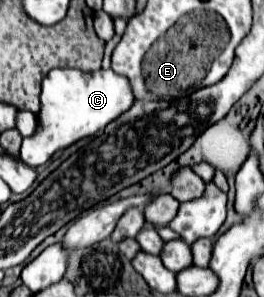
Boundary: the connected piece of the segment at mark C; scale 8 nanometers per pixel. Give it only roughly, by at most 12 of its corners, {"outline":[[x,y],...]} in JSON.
{"outline":[[52,69],[30,167],[96,135],[134,101],[112,69]]}

